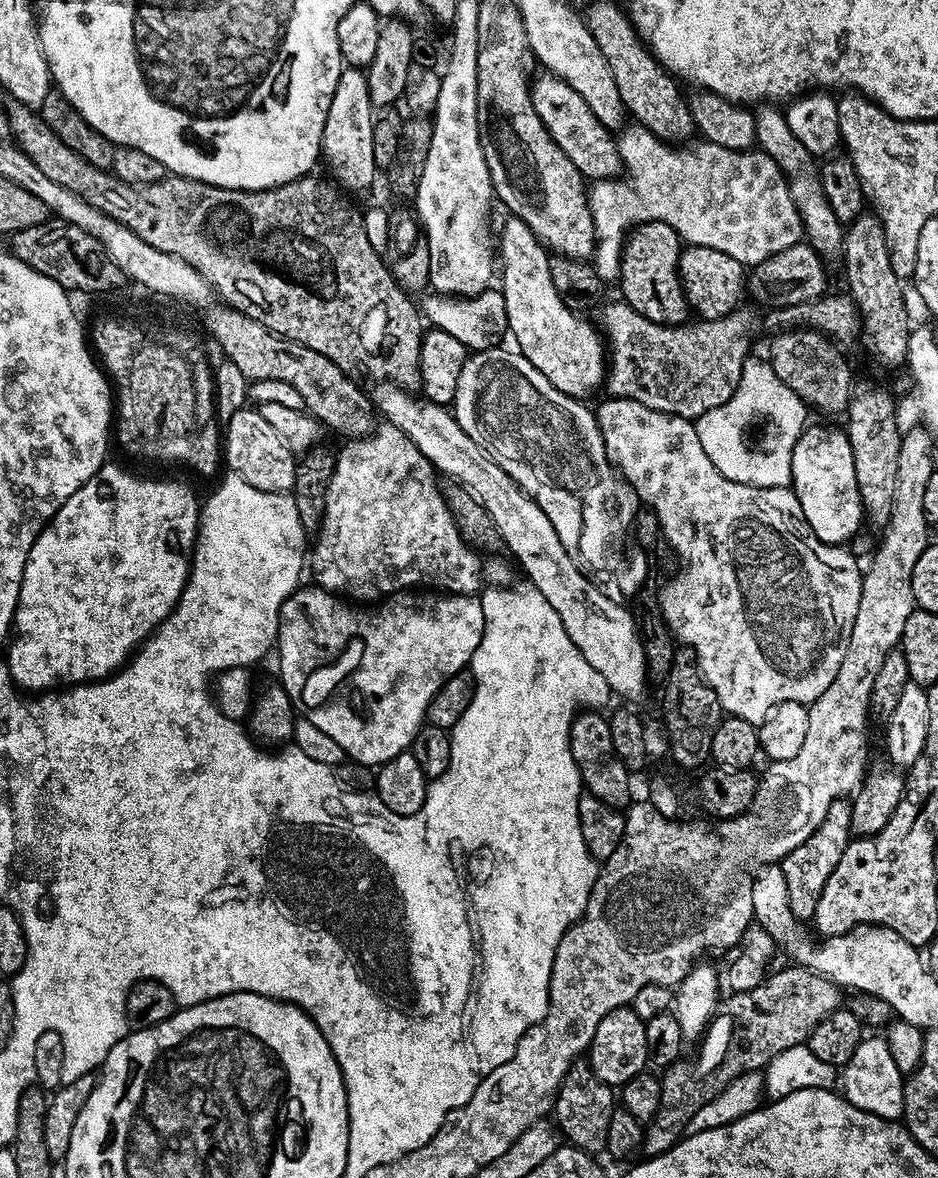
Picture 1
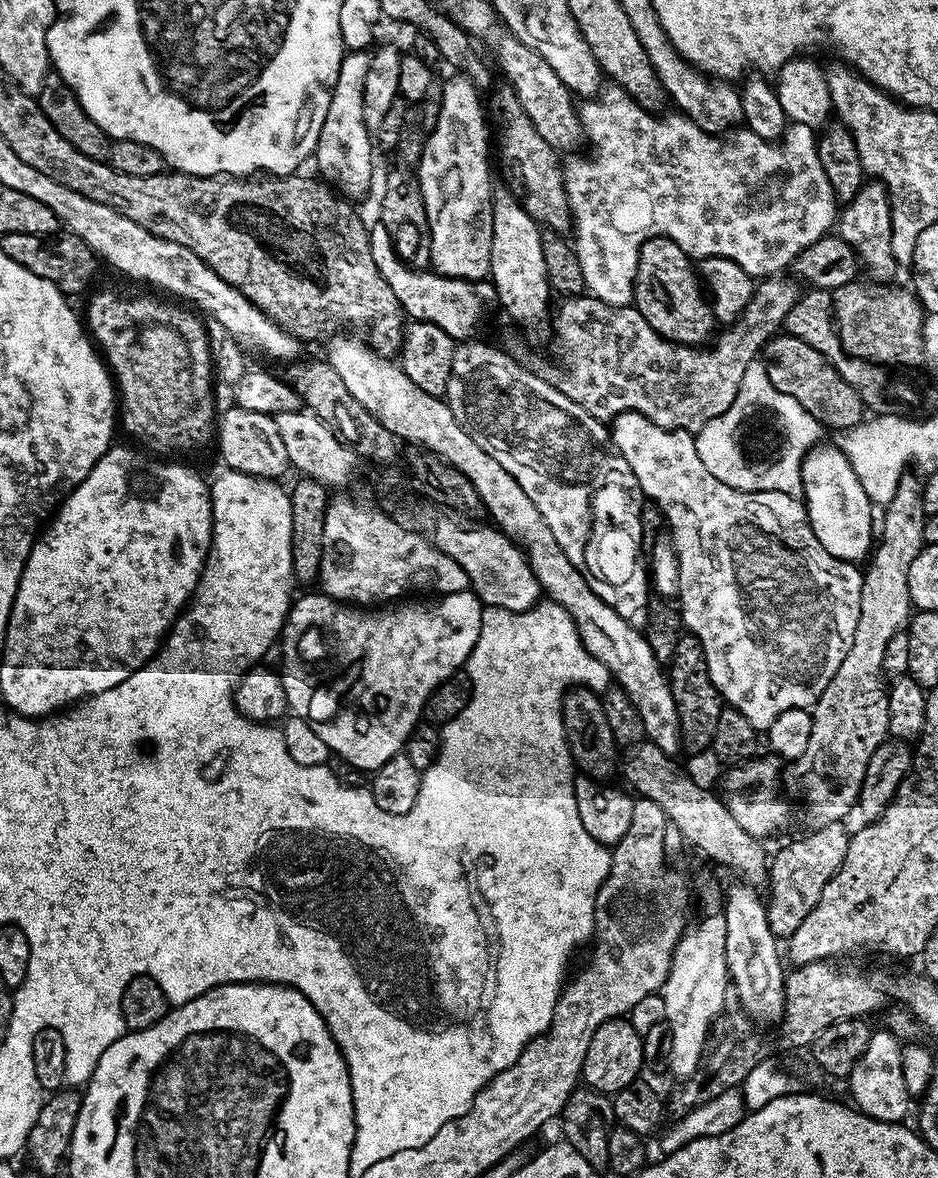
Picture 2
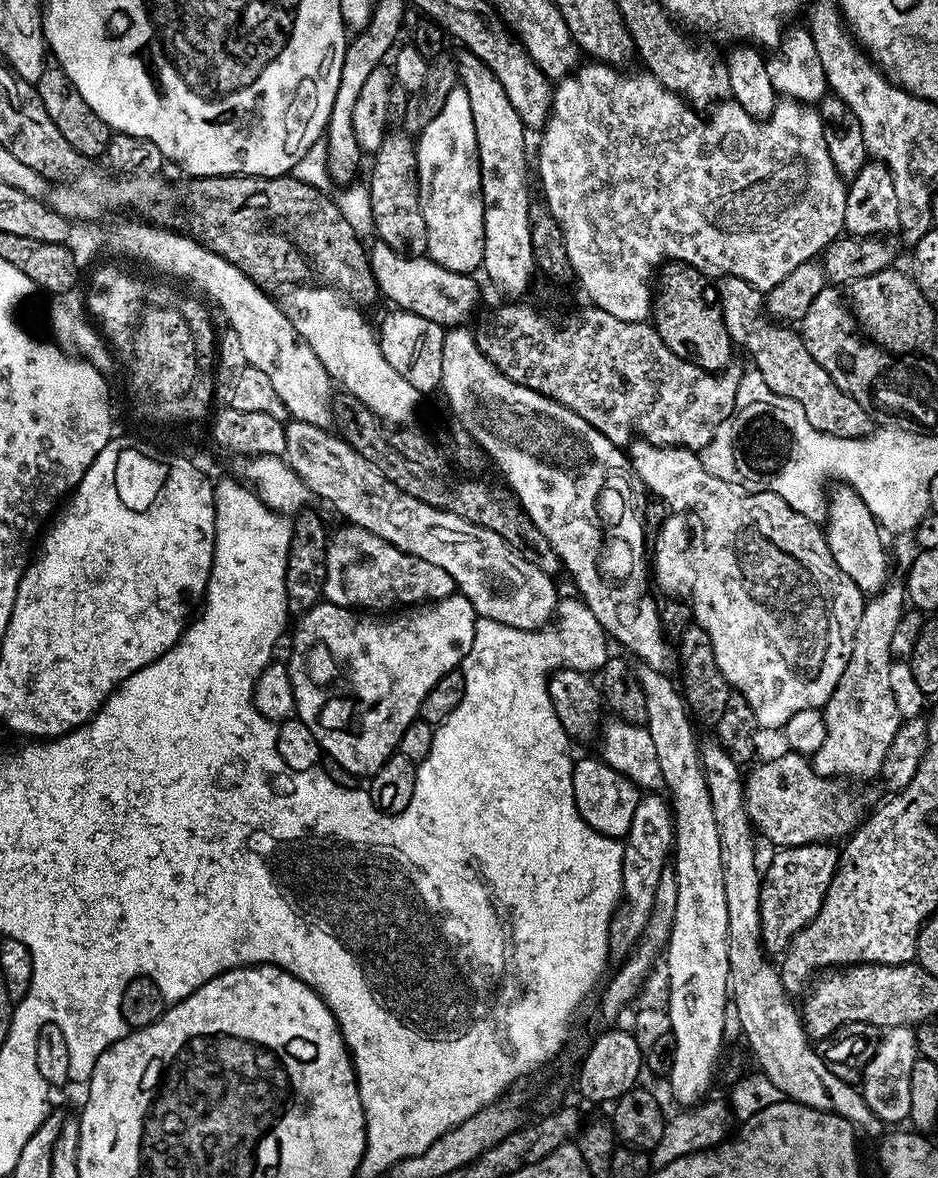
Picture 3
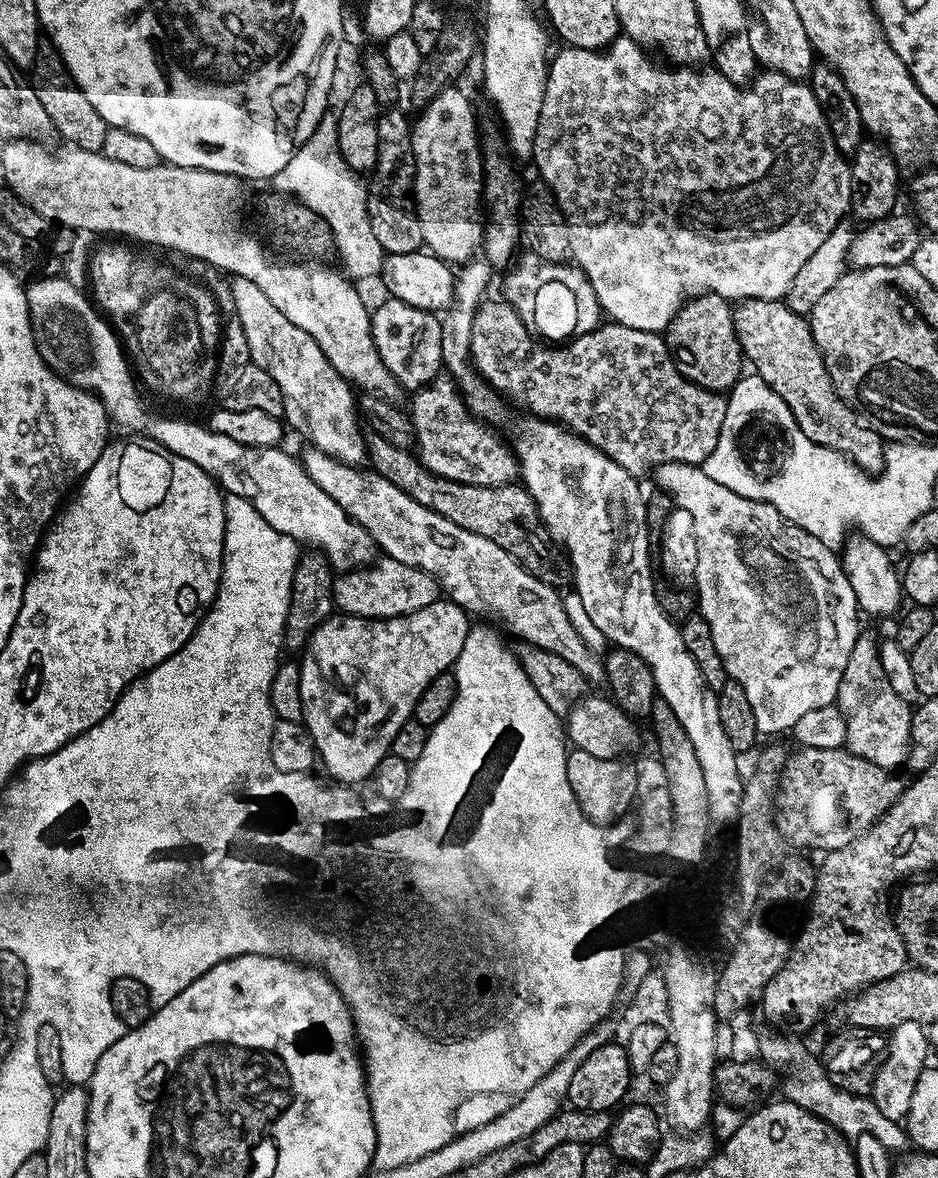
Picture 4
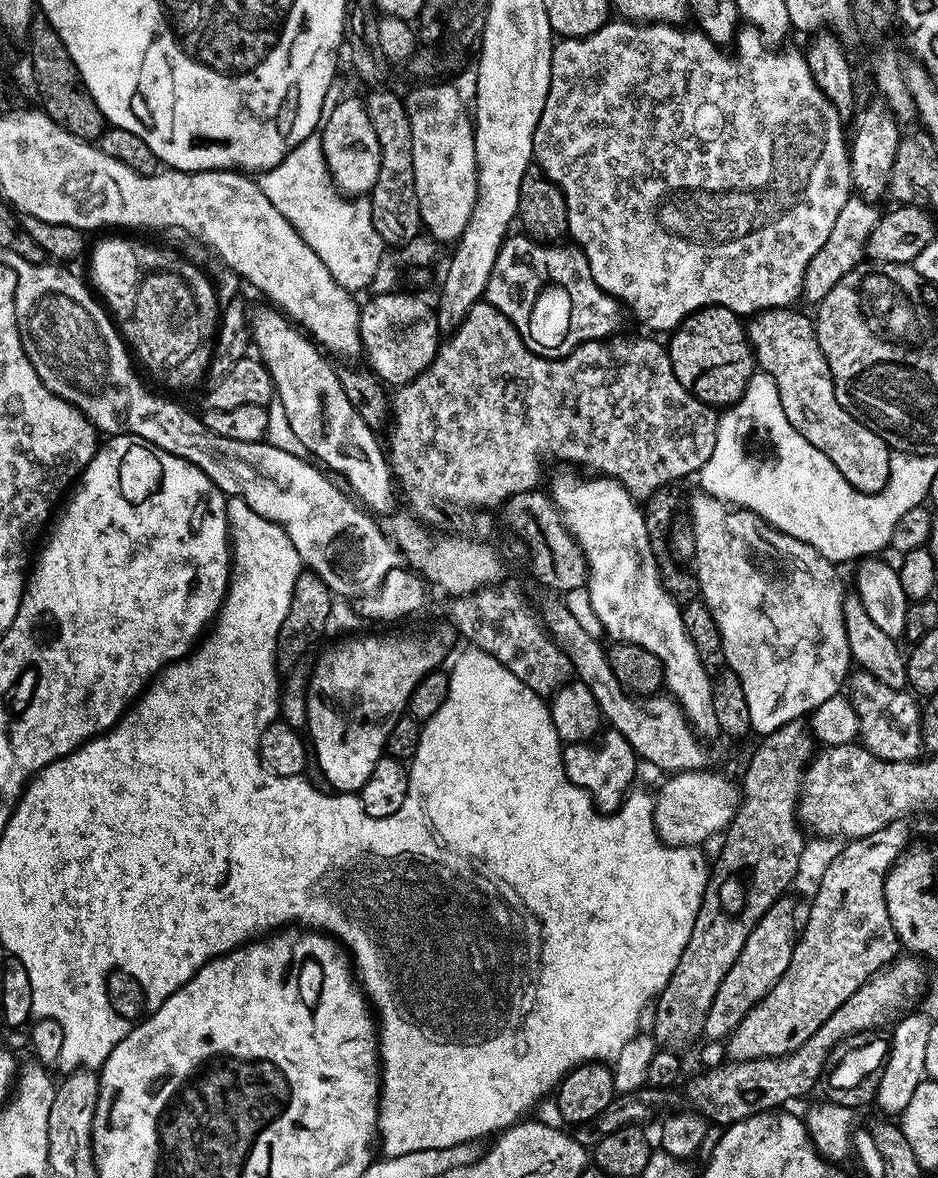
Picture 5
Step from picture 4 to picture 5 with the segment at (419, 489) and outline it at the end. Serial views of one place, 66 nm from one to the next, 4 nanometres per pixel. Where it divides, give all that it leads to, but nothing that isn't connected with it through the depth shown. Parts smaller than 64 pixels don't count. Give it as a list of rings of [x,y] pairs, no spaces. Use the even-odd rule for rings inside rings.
[[[540,491],[519,492],[511,496],[502,508],[504,520],[509,530],[528,547],[528,560],[532,563],[533,574],[546,587],[553,588],[559,594],[566,594],[587,585],[588,563],[582,546],[564,525],[564,519],[551,495],[547,491]]]

